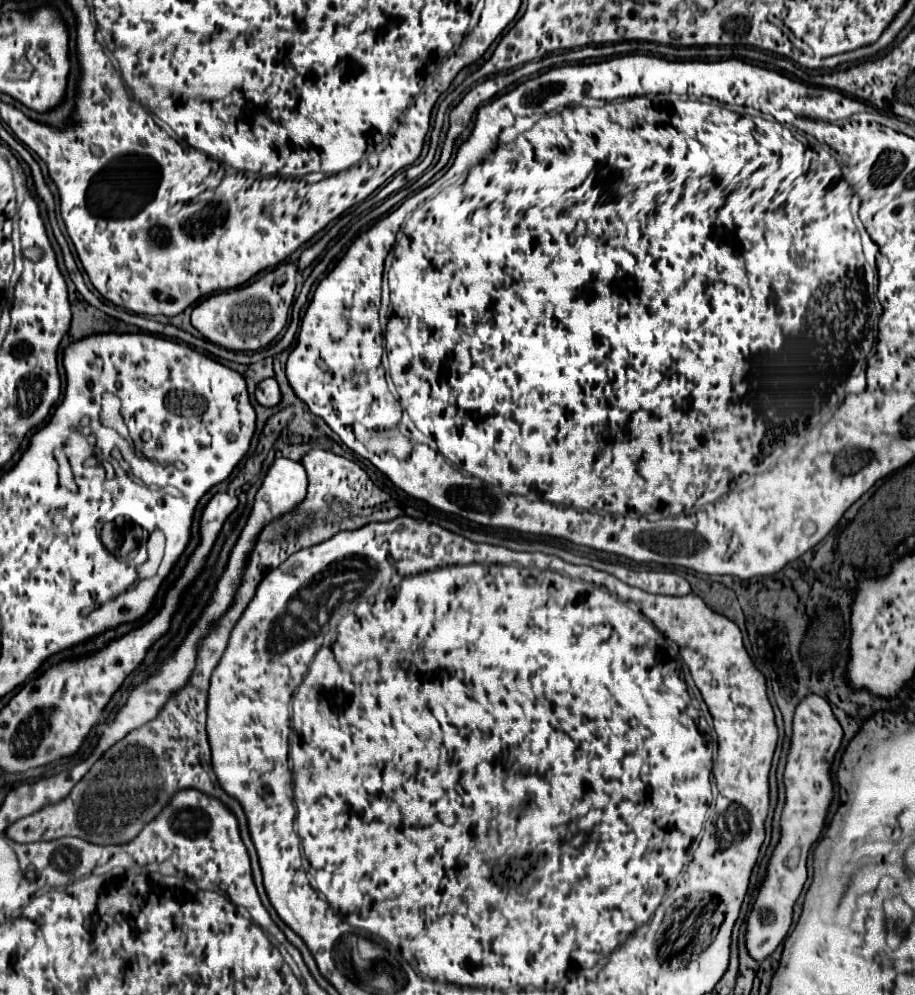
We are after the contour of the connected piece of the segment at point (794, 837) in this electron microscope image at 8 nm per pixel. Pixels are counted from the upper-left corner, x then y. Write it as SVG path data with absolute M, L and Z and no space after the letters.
M805 696L793 718L791 750L785 766L787 802L781 816L781 840L767 868L767 878L759 890L757 902L747 922L747 950L755 960L767 958L787 936L793 922L793 906L807 880L807 856L819 840L833 800L831 766L841 746L843 730L835 720L831 706L821 696Z

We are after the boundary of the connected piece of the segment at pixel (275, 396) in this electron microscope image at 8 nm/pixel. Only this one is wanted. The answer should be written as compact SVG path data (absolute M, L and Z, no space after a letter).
M267 378L263 382L259 382L259 386L255 388L255 398L261 406L275 406L281 400L281 392L277 386L275 378Z

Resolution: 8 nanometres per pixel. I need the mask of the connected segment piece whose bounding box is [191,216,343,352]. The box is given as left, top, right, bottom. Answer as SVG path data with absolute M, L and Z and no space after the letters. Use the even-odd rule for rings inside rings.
M343 216L319 241L315 242L313 246L305 248L295 264L291 264L291 262L279 264L277 268L265 272L253 284L245 284L243 288L211 294L205 300L201 300L191 312L193 328L197 328L213 344L219 344L227 350L255 352L255 350L263 350L265 346L269 346L269 342L283 330L283 326L287 322L289 306L293 302L297 272L307 268L313 260L319 258L326 247L339 235L342 228ZM237 310L241 310L241 312L237 312Z

